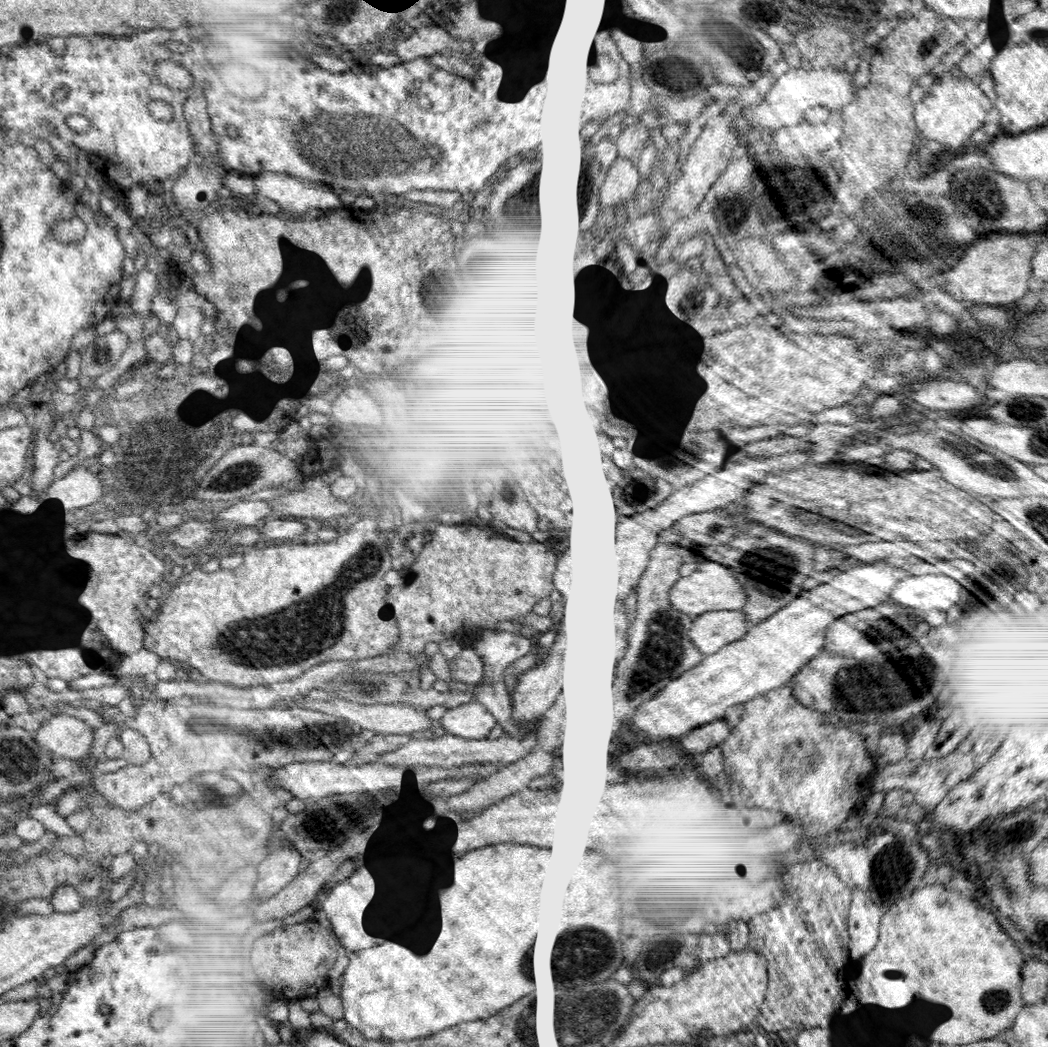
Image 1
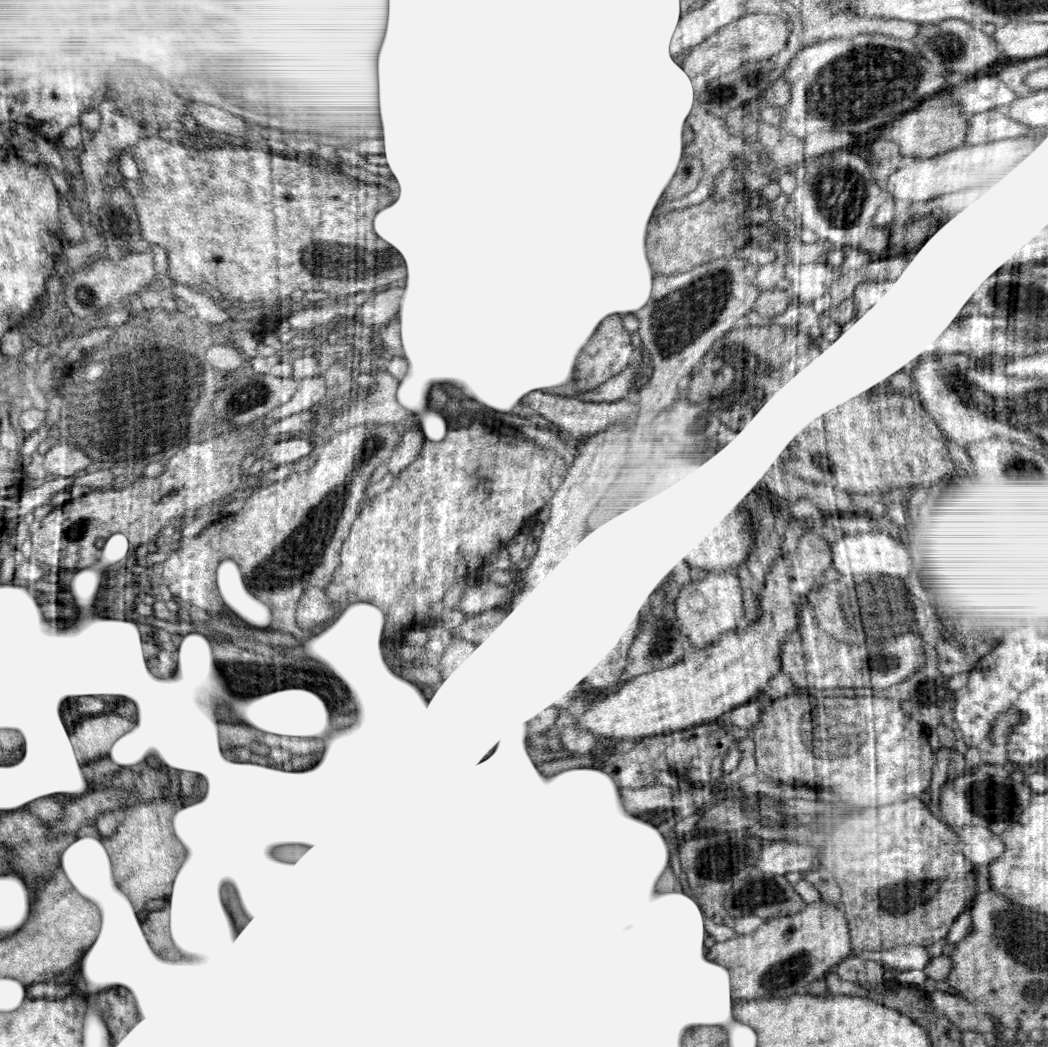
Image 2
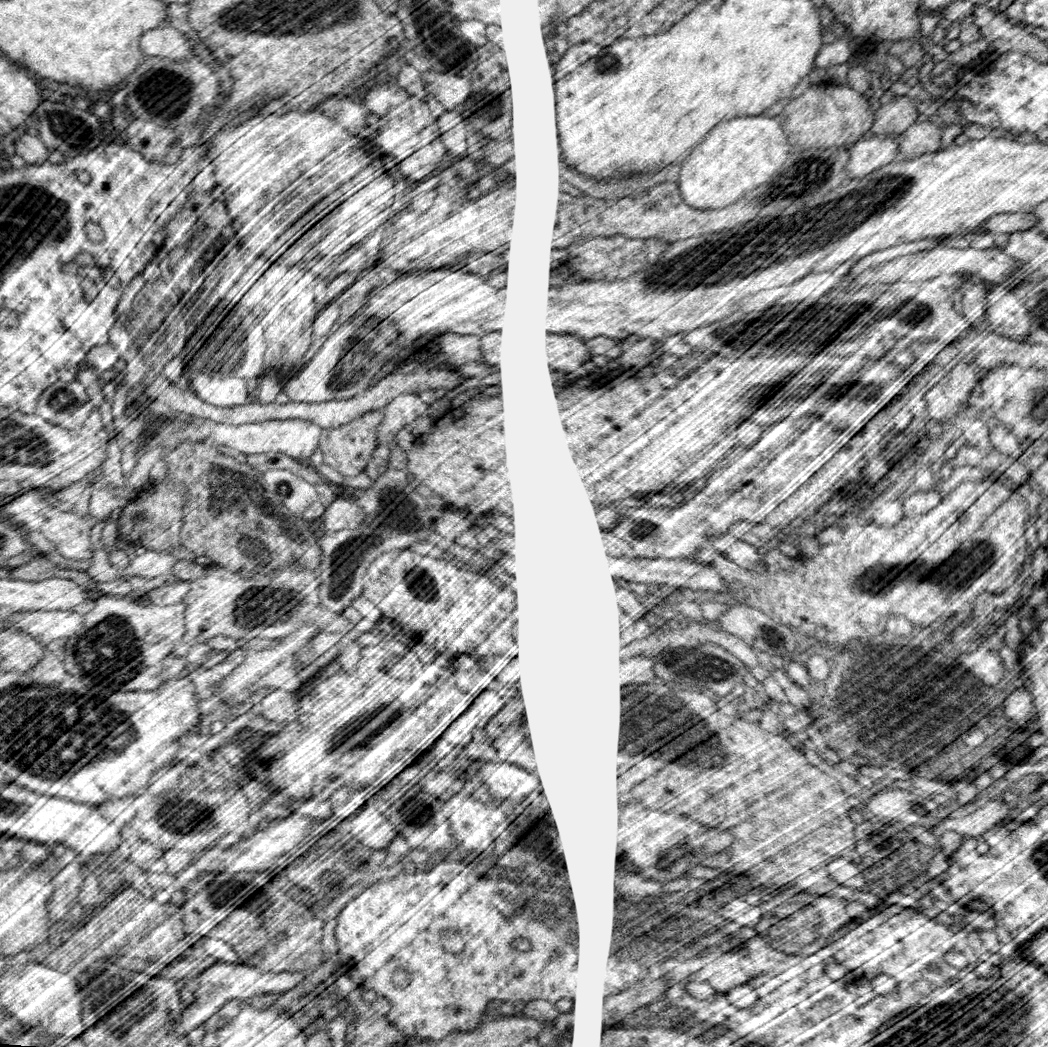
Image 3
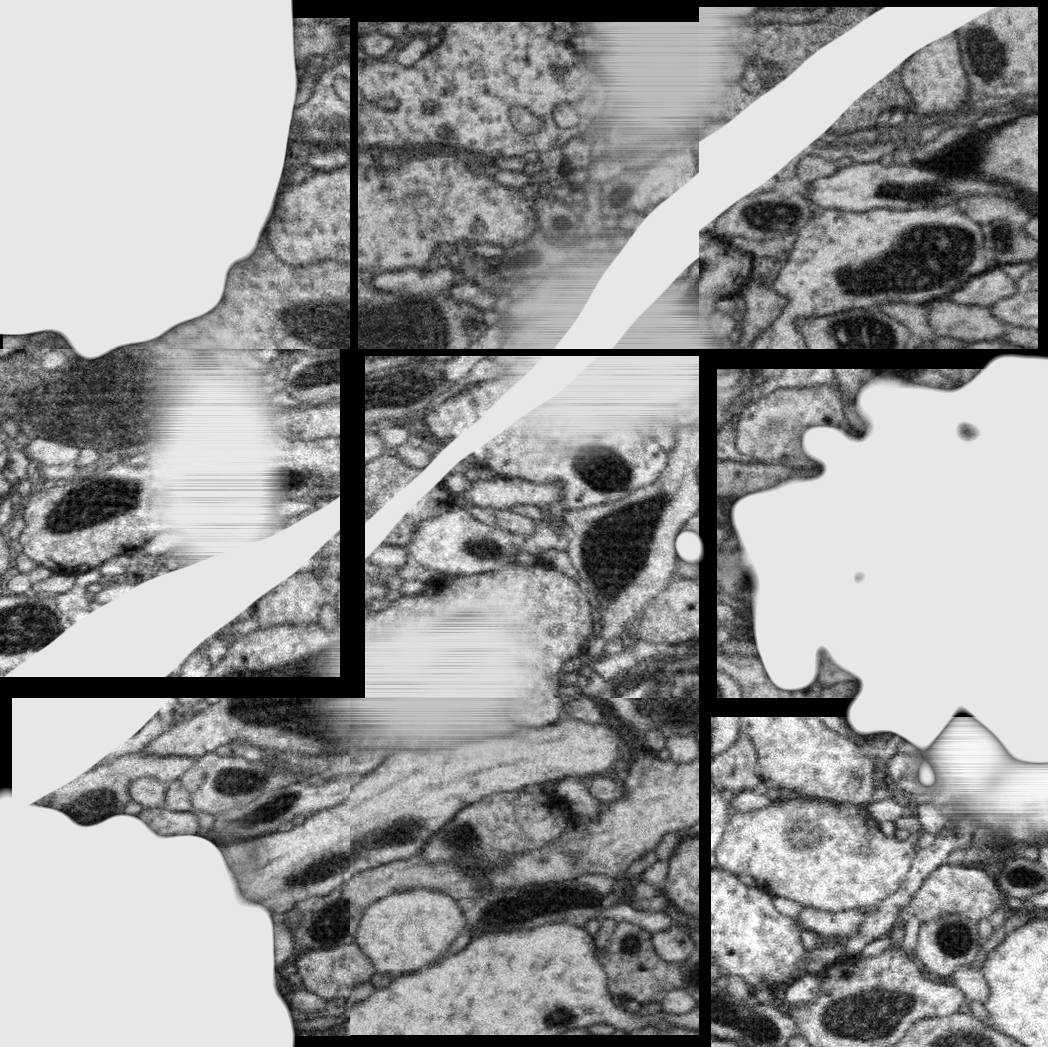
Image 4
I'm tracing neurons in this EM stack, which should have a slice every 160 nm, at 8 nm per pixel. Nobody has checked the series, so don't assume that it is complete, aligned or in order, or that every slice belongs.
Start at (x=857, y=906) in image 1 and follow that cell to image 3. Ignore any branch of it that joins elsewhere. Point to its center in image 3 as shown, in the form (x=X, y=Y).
(x=162, y=42)

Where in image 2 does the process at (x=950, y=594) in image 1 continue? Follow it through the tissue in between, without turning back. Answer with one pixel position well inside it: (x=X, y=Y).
(x=886, y=553)

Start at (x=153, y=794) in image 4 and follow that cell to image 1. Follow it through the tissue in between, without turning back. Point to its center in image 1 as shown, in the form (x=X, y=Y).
(x=68, y=737)

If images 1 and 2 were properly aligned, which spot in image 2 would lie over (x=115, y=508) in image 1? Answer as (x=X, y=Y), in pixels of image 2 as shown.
(x=107, y=467)

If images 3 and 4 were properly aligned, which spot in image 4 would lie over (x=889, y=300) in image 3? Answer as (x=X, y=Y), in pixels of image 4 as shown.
(x=251, y=791)

